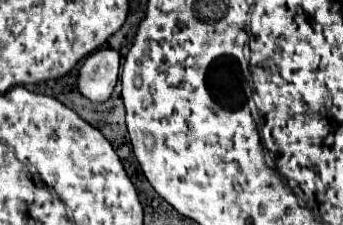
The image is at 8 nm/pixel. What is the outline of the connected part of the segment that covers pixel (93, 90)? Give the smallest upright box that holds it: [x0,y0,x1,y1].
[77,49,121,101]

